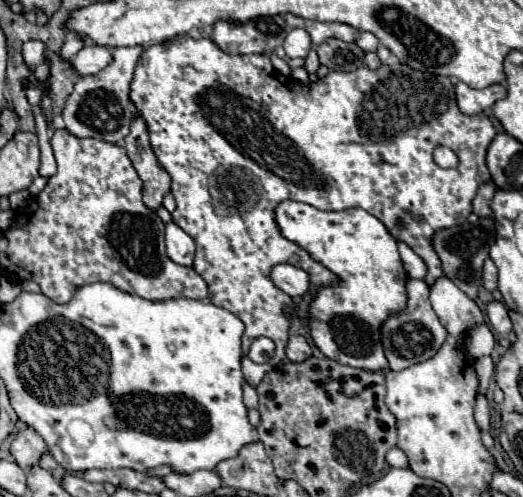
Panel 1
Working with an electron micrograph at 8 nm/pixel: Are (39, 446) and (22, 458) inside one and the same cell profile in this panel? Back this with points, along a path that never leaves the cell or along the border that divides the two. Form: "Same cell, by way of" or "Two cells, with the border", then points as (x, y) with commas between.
Same cell, by way of (30, 452)

